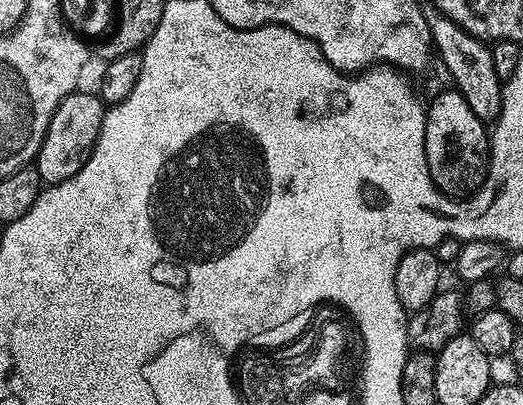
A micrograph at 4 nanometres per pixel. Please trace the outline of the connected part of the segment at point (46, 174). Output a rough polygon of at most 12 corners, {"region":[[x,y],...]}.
{"region":[[76,88],[53,112],[33,165],[47,186],[77,176],[108,112]]}

